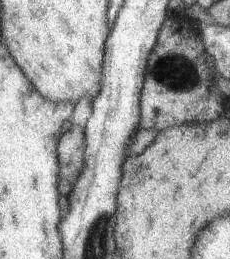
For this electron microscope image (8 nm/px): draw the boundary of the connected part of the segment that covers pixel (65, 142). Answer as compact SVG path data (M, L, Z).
M73 124L68 131L62 131L56 149L59 161L58 192L67 198L77 181L83 167L83 153L85 151L84 128Z

